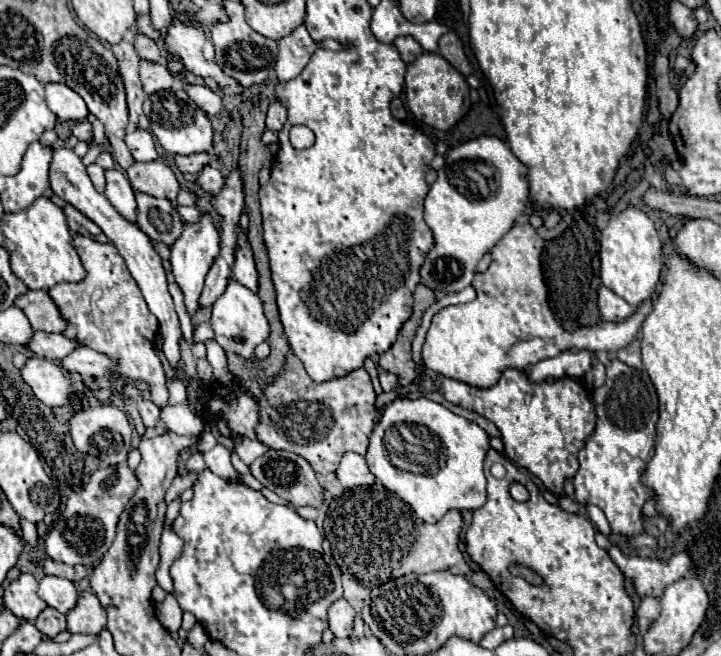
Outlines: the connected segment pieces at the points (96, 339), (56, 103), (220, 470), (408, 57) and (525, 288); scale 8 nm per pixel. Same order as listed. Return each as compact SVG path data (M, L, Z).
M74 236L74 248L86 268L86 278L76 284L56 284L48 290L50 298L66 320L64 336L78 340L96 352L110 356L116 362L116 374L124 380L142 380L150 388L150 400L156 406L166 406L169 392L162 362L154 352L154 338L158 334L158 320L142 300L142 292L130 276L122 256L114 246L100 244L86 236Z
M50 82L44 88L46 88L48 108L58 116L58 120L78 122L78 120L84 120L88 116L86 102L66 84Z
M216 444L214 450L210 450L208 454L204 454L204 460L208 462L208 468L210 468L216 476L234 482L234 480L238 480L238 474L236 474L236 470L232 468L230 458L232 458L232 450L226 448L226 446L222 446L222 444Z
M398 36L398 40L394 40L394 46L398 48L400 58L402 58L406 64L412 64L412 62L422 54L420 44L418 44L412 36Z
M528 222L516 224L508 234L504 234L504 238L492 248L490 268L482 274L476 274L472 280L472 286L476 288L476 294L478 294L476 300L472 300L468 304L446 306L432 318L432 324L428 328L428 334L426 334L426 340L422 346L422 362L428 370L432 370L434 374L446 376L446 378L460 380L464 384L474 384L476 388L492 388L500 380L500 376L506 368L524 370L524 368L536 364L538 360L558 356L560 352L570 350L570 348L580 348L580 350L590 350L590 352L598 352L598 350L616 352L632 342L632 338L640 332L640 324L652 310L652 302L650 300L644 302L638 308L638 312L624 322L600 320L592 328L566 332L554 320L552 310L548 306L548 292L546 292L544 278L542 278L542 270L540 270L542 248L544 248L544 240L540 236L536 236L534 228Z

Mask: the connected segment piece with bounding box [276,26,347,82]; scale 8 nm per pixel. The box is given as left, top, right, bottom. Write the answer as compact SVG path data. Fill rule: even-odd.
M304 26L296 28L290 36L284 36L282 40L278 40L278 48L280 48L278 62L276 62L278 80L280 82L288 82L294 76L298 76L304 70L304 66L308 64L312 52L319 47L332 51L347 48L347 46L341 45L332 39L326 39L319 43L314 42Z

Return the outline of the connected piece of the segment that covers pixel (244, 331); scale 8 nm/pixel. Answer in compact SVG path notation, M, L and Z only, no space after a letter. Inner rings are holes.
M230 278L226 292L214 302L212 306L212 328L216 334L216 342L224 348L224 350L232 350L238 356L242 356L244 360L256 360L256 346L262 344L268 334L268 320L262 312L262 302L256 294L252 294L248 288L244 288L242 284L238 284L234 278Z

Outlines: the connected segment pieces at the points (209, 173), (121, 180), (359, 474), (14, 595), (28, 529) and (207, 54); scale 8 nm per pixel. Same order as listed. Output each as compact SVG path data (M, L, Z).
M206 166L206 168L202 168L202 172L198 174L196 184L200 186L200 190L204 190L204 192L208 192L208 194L216 194L216 192L222 188L222 184L224 184L224 176L220 174L220 170L216 170L216 168L212 168L212 166Z
M106 170L106 192L104 196L112 202L112 206L130 222L136 222L136 200L134 200L134 190L130 186L128 176L118 170Z
M346 452L338 464L336 476L344 488L358 488L374 484L374 474L368 470L366 458L356 452Z
M20 574L4 588L4 604L20 620L34 622L46 608L46 602L36 594L38 582L32 574Z
M20 518L20 528L22 528L22 538L28 544L36 544L38 542L38 534L36 534L36 526L34 524L30 524L28 520L22 520Z
M186 14L186 24L176 24L168 28L164 38L164 52L180 58L186 72L194 76L210 76L218 82L220 92L224 96L236 96L246 90L246 86L238 84L232 76L226 76L222 68L218 68L214 60L214 46L206 36L204 28L196 28L192 24L192 14Z

